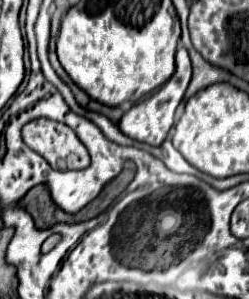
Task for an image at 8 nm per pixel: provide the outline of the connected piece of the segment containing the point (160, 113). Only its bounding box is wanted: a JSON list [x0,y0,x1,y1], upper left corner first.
[118,49,192,147]

